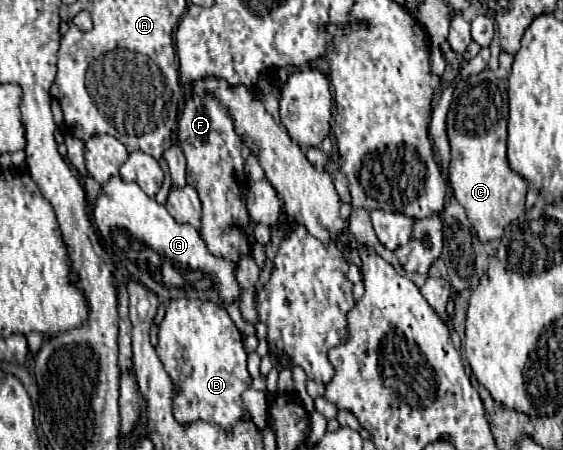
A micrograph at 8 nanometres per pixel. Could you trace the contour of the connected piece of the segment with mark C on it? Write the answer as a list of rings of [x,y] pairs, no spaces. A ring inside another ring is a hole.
[[[482,70],[476,76],[456,80],[454,98],[446,120],[450,142],[448,180],[454,190],[454,198],[466,210],[466,216],[476,228],[476,234],[482,242],[502,238],[506,226],[524,212],[528,182],[508,166],[506,122],[506,94],[500,92],[498,78],[492,70]]]

